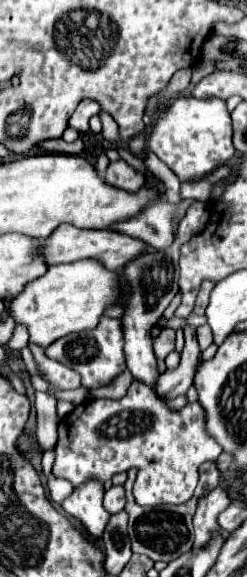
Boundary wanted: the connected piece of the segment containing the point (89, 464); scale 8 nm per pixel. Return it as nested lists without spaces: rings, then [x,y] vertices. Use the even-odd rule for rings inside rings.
[[[132,381],[128,393],[122,399],[90,399],[64,417],[58,423],[58,441],[54,447],[54,467],[56,477],[68,479],[74,487],[80,487],[92,479],[106,483],[122,469],[136,467],[136,501],[138,505],[178,505],[186,503],[198,483],[198,467],[204,461],[216,461],[222,453],[222,447],[206,433],[204,413],[200,403],[186,403],[180,411],[170,411],[162,405],[156,393],[140,381]]]

